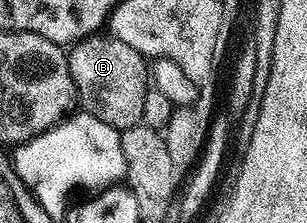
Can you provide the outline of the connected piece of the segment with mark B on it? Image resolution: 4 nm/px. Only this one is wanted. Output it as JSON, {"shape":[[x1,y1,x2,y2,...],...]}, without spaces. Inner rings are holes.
{"shape":[[92,35,76,41,67,53,67,66,75,84,75,95,82,112,91,113,97,120,112,125,114,129,124,130,140,124,145,111,145,95,149,88,149,61,129,43,121,43,121,39,110,35]]}

